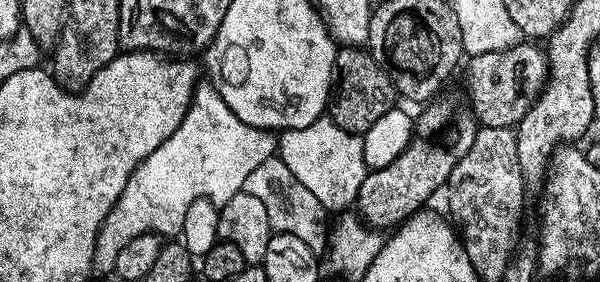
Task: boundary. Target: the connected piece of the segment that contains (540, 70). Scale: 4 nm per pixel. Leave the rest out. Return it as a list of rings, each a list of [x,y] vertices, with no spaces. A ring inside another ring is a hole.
[[[523,41],[496,53],[471,56],[466,69],[466,93],[479,124],[486,128],[513,128],[539,97],[549,79],[549,56],[537,44]]]

